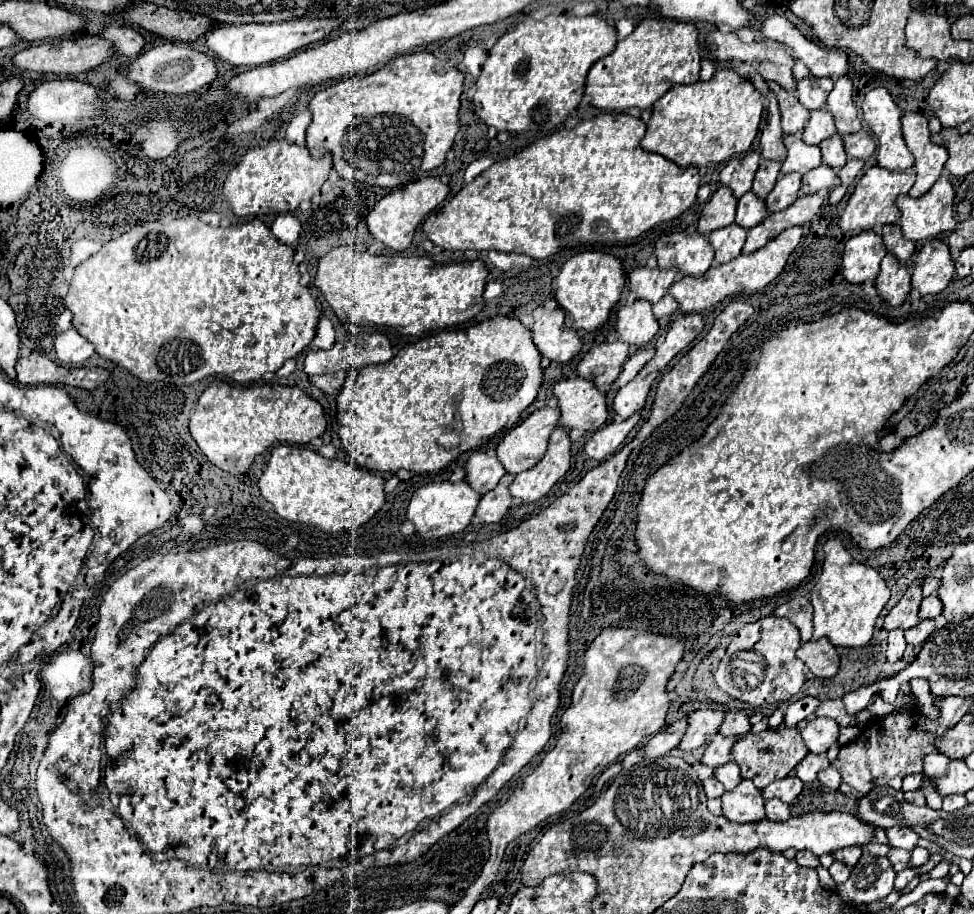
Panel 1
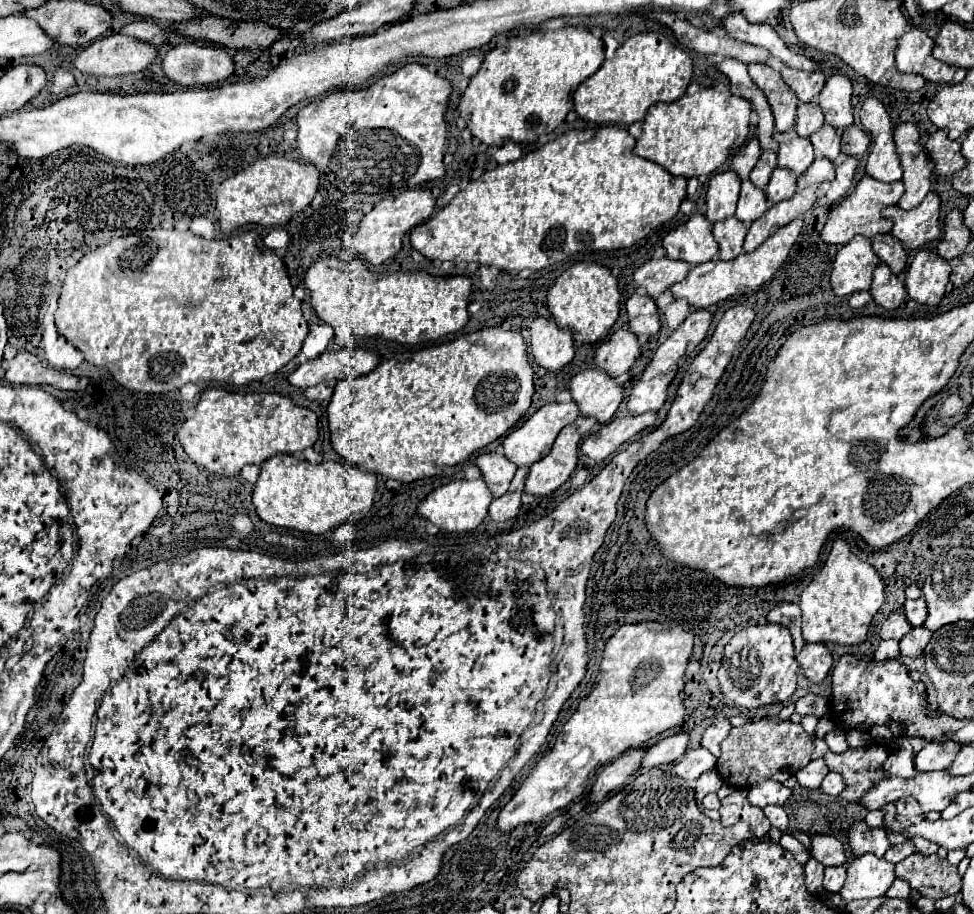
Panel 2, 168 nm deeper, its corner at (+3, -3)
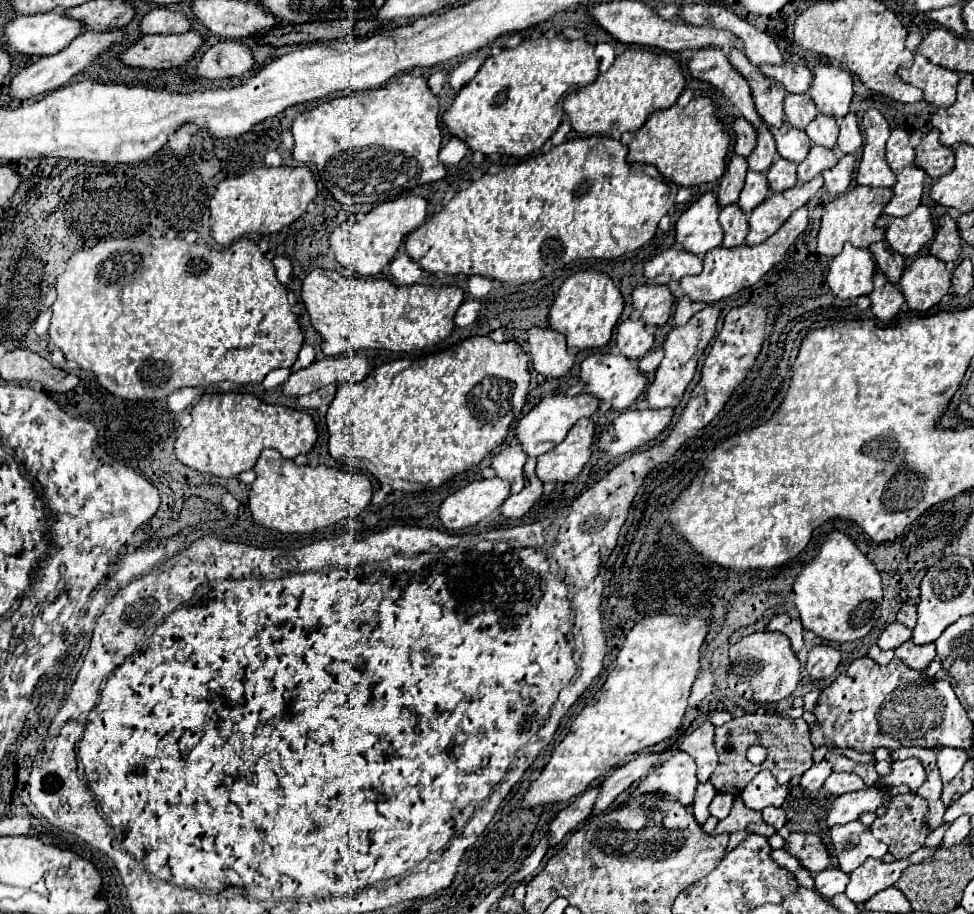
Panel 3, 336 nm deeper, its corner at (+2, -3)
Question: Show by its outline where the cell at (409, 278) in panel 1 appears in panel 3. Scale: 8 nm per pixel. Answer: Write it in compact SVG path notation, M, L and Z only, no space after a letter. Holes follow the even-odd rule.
M314 269L302 281L302 299L314 329L322 335L322 351L325 355L355 355L367 349L388 349L396 353L408 353L424 347L432 347L444 341L454 329L454 315L464 301L460 287L432 287L432 285L394 285L382 277L354 277L348 279L338 271Z

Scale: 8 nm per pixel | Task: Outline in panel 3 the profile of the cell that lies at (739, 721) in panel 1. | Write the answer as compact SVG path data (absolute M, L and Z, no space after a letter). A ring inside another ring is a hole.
M706 721L690 737L686 737L686 741L680 745L682 751L690 753L696 759L696 763L698 763L698 781L700 783L708 781L712 771L718 767L714 731L716 731L716 725Z

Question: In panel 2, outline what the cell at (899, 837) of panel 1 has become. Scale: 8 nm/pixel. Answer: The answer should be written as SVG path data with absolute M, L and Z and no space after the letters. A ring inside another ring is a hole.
M855 821L847 829L847 845L855 857L861 857L865 853L883 857L889 847L889 839L887 839L883 827L873 829L865 821Z

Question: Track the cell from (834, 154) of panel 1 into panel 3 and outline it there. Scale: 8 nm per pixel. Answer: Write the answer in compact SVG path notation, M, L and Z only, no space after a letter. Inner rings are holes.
M818 115L808 125L806 133L812 139L812 143L832 149L832 147L836 147L836 141L838 141L838 123L836 123L836 119L832 119L828 115Z

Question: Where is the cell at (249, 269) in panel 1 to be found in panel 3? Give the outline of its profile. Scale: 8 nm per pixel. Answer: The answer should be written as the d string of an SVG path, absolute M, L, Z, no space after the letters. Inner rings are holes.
M140 235L140 237L130 237L130 239L110 239L106 245L98 243L92 249L82 249L74 253L68 263L64 273L56 281L56 301L52 305L52 325L50 325L50 339L58 349L64 351L66 359L74 361L80 369L90 369L98 377L100 385L108 389L112 395L120 399L130 399L130 401L152 401L152 399L162 399L168 397L172 391L180 387L208 387L216 381L232 381L232 383L260 383L270 371L280 369L280 367L292 367L298 351L304 343L304 335L298 325L298 317L292 311L292 305L288 303L288 291L280 281L276 279L276 269L272 261L260 253L260 247L252 239L238 239L226 249L212 249L208 245L198 245L198 243L186 243L184 239L166 239L166 237L150 237L150 235Z

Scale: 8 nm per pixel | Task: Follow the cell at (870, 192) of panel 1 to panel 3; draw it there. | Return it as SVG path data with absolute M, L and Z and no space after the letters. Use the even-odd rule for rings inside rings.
M856 185L846 195L836 197L824 207L822 227L818 233L818 253L832 257L842 251L842 245L850 241L854 247L868 247L874 241L884 239L884 229L876 227L876 219L882 215L888 199L892 199L892 189L888 187L860 187Z

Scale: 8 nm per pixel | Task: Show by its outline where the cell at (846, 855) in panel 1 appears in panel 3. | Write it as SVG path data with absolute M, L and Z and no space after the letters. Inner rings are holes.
M792 833L786 839L786 845L788 845L788 853L796 855L812 875L832 865L828 845L816 833Z

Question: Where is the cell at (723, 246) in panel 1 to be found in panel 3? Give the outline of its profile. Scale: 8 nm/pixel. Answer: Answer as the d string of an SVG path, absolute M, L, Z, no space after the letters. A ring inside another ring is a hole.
M728 205L720 211L720 225L724 229L724 243L722 247L738 247L744 245L748 235L748 217L740 211L738 205Z

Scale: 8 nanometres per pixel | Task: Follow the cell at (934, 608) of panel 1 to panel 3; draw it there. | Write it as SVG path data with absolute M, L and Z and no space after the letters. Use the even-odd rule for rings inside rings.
M904 601L900 611L898 611L898 615L896 615L896 621L906 625L906 627L910 627L910 629L914 629L916 627L916 605Z

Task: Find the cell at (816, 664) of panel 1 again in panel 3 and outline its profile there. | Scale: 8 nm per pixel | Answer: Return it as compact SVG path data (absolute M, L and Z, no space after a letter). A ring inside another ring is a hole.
M818 645L808 651L806 671L812 679L826 679L830 677L840 663L840 653L830 645Z

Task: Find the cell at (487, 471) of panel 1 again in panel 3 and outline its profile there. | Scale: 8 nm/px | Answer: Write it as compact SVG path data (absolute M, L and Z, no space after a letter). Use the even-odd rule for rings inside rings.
M520 445L506 447L492 459L492 469L496 471L496 475L510 483L510 493L518 493L524 487L524 475L522 475L524 463L526 455Z

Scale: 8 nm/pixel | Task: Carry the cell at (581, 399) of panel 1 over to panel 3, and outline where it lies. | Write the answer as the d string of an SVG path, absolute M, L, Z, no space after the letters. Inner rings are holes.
M594 353L582 361L580 379L584 383L584 393L596 397L598 401L610 403L612 411L626 411L648 385L648 377L640 375L636 361L624 359L622 355L602 355L602 353Z

